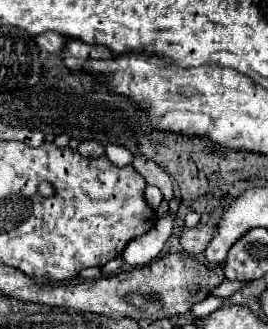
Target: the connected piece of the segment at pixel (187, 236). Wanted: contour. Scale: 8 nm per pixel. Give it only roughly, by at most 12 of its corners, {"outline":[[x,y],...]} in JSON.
{"outline":[[206,224],[184,228],[180,244],[188,254],[202,254],[214,238]]}

